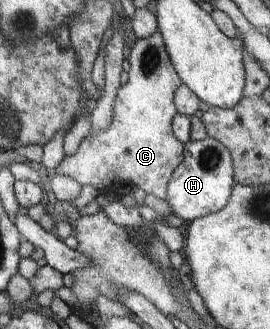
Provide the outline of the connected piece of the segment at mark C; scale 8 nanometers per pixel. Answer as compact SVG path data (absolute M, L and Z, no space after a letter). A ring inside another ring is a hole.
M156 30L150 38L138 38L127 59L131 67L128 70L128 82L118 88L110 128L87 136L76 154L62 158L62 162L56 166L56 174L68 176L81 186L94 186L101 194L116 193L123 185L133 185L146 192L146 195L152 194L166 200L170 178L183 160L183 144L176 139L171 128L172 118L177 114L174 94L183 83L172 66L160 30Z

